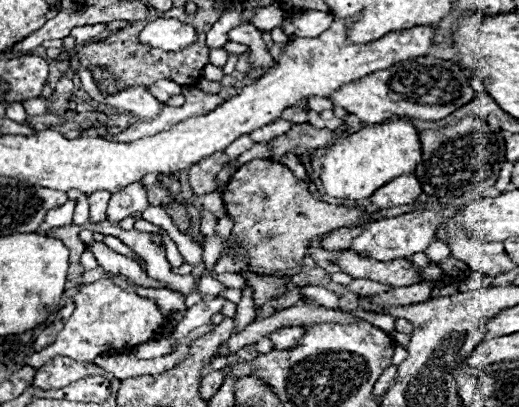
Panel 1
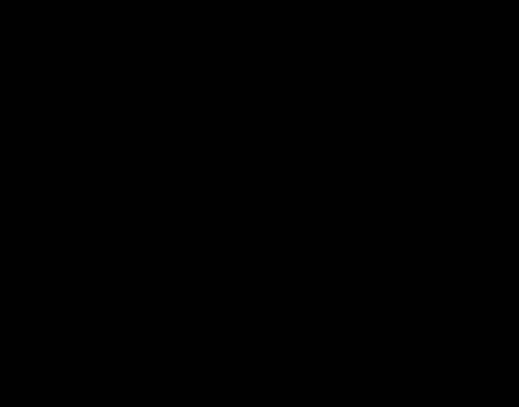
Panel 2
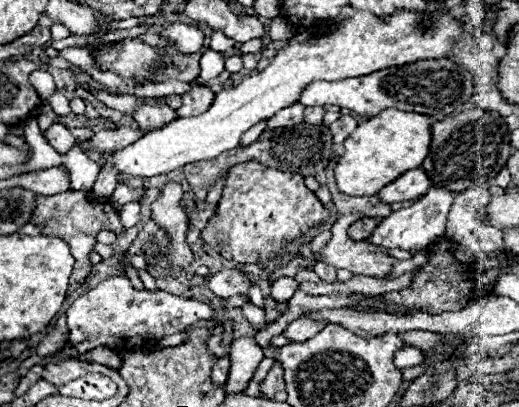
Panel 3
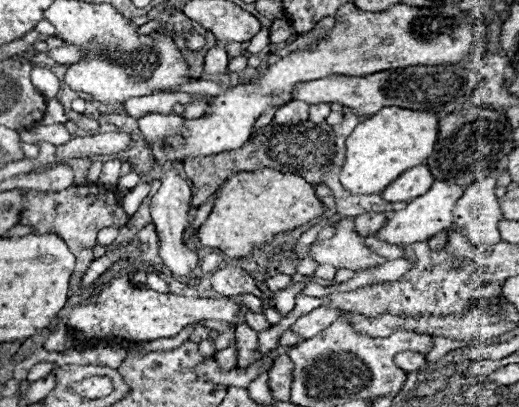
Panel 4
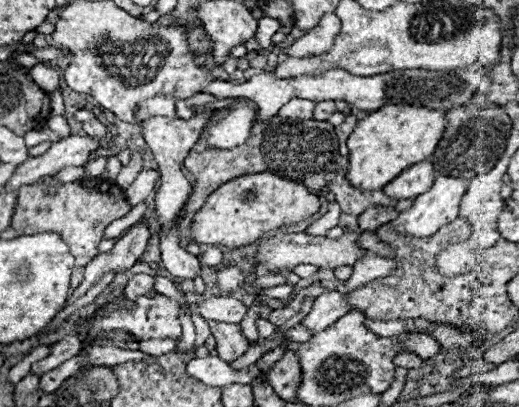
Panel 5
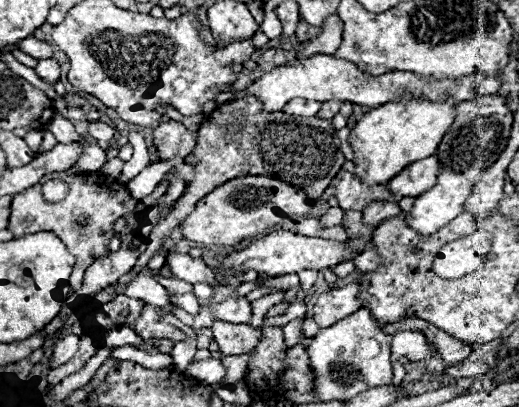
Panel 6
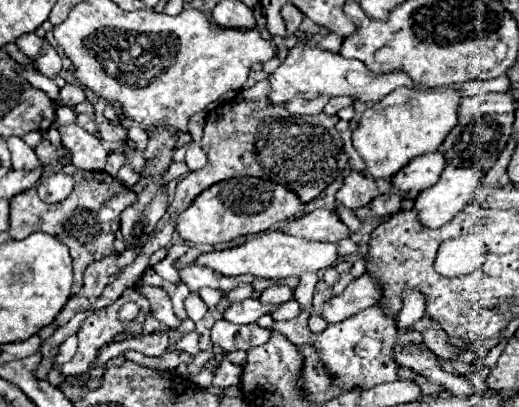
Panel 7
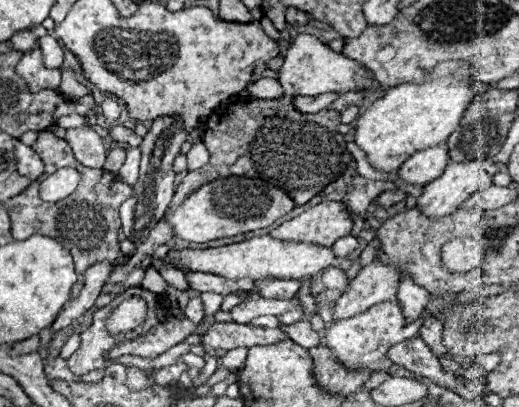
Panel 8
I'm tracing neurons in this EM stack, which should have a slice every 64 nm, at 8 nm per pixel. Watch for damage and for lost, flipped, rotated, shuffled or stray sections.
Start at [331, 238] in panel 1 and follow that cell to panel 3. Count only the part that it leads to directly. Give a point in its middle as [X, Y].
[363, 228]

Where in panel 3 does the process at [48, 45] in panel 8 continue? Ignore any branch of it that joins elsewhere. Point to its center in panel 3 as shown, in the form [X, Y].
[45, 84]

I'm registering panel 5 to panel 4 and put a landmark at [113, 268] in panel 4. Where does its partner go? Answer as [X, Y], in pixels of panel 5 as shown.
[113, 268]

